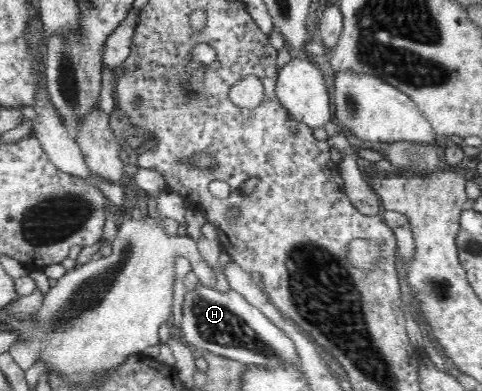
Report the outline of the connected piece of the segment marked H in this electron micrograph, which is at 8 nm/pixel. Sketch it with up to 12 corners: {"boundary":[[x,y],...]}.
{"boundary":[[198,283],[181,327],[195,351],[302,375],[297,346],[237,291]]}

